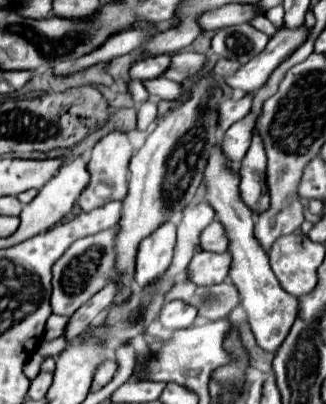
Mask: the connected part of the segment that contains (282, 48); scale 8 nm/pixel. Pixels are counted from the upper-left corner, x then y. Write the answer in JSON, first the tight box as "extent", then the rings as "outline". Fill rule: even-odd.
{"extent":[226,27,308,93],"outline":[[[300,27],[294,31],[280,29],[270,39],[266,49],[258,57],[254,57],[246,65],[242,65],[234,75],[226,77],[226,83],[232,89],[240,89],[244,93],[258,91],[262,85],[266,85],[270,73],[284,61],[284,57],[290,55],[292,51],[296,51],[306,41],[306,37],[308,37],[306,27]]]}

